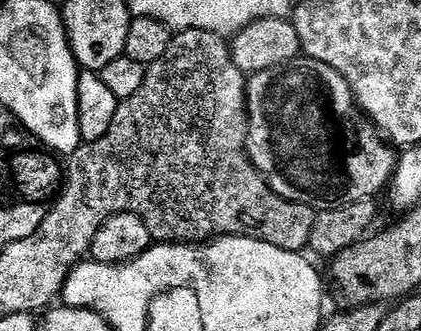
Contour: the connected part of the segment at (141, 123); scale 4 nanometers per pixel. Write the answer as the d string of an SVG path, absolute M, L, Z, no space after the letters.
M178 31L170 38L169 46L161 57L154 63L148 64L146 73L137 84L137 92L133 95L124 96L116 104L112 112L113 120L109 123L109 128L98 137L94 143L85 143L63 167L63 182L59 188L59 194L52 200L49 212L45 215L45 220L40 220L36 228L41 230L41 235L37 239L32 239L30 234L21 237L21 251L25 251L25 306L22 312L37 313L40 307L48 308L54 302L53 294L60 292L64 288L65 280L71 268L65 264L65 246L69 243L65 235L69 235L73 241L81 241L86 238L85 226L88 223L96 224L102 217L110 213L124 213L134 215L143 223L148 234L156 240L158 244L179 243L182 245L200 245L206 241L212 241L218 237L228 237L238 235L244 239L258 239L267 245L275 245L284 251L304 252L309 246L312 225L315 211L312 206L303 203L292 203L286 199L280 199L274 191L270 189L253 163L249 160L249 153L245 150L245 138L249 128L249 108L247 106L247 75L246 72L237 68L233 61L233 53L230 44L222 36L210 31Z

